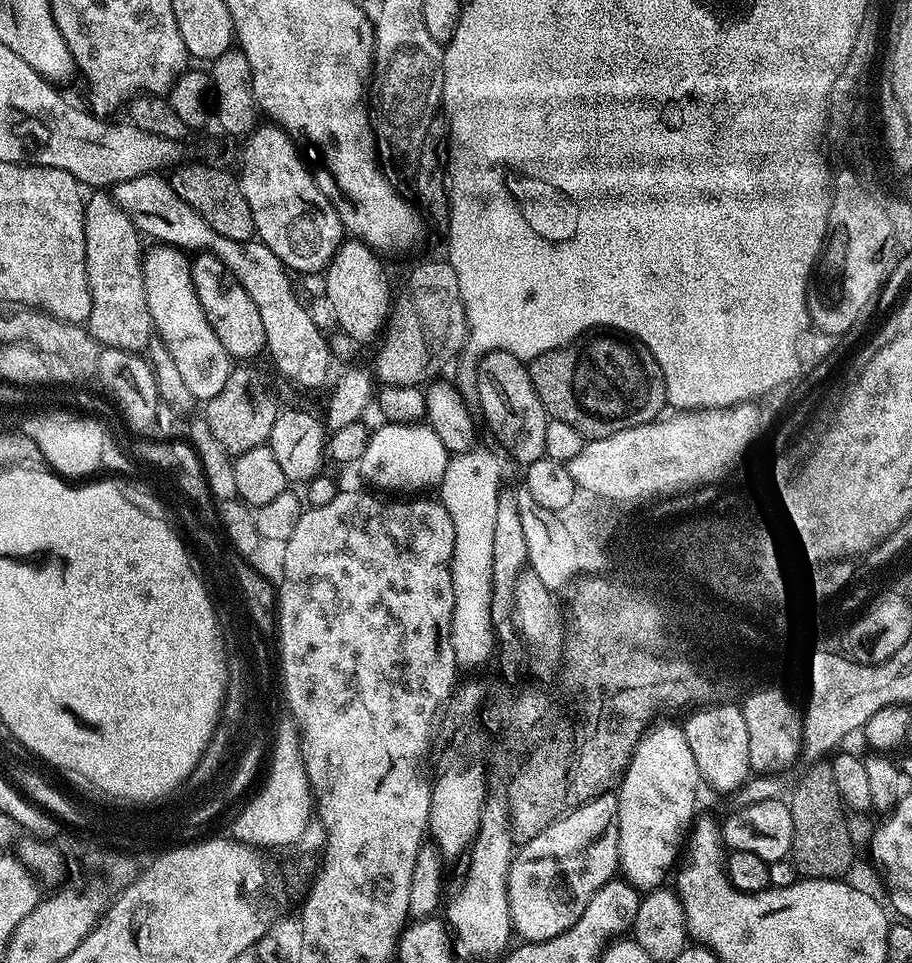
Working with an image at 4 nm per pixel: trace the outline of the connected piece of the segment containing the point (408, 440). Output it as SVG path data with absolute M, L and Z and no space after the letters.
M424 422L381 425L369 435L366 451L358 461L358 469L373 484L371 487L385 488L388 494L420 494L423 488L435 489L446 474L450 459L446 446L442 446L442 438Z

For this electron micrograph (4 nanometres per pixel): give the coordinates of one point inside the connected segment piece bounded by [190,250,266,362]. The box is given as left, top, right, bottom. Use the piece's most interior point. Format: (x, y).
(231, 312)

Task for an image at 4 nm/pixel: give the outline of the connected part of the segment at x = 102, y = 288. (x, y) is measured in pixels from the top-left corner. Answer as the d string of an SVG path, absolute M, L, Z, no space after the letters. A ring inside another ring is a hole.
M104 190L93 191L91 195L84 201L86 274L92 299L92 309L86 327L88 333L96 339L96 343L105 348L122 348L127 352L143 353L154 329L150 318L150 306L146 302L144 257L142 247L140 248L142 236L132 225L132 219L118 206L115 195Z

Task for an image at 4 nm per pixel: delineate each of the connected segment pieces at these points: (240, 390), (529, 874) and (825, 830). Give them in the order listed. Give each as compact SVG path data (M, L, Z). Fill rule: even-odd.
M236 366L233 367L232 373L226 378L226 386L222 386L222 390L214 398L210 398L203 405L202 419L210 426L210 431L214 434L214 438L218 442L222 442L222 446L230 454L239 454L246 450L254 450L254 446L268 443L268 435L276 421L278 405L276 405L276 396L270 389L264 385L264 376L256 368L248 368L252 366Z
M609 791L598 797L596 800L588 801L584 805L578 806L576 809L569 812L567 816L561 816L553 821L548 828L542 830L537 837L530 839L513 855L512 865L508 871L508 902L511 908L511 918L513 931L520 936L523 941L532 943L534 941L548 941L550 938L557 937L565 930L569 929L582 916L583 910L590 902L590 898L594 897L602 885L607 880L613 879L617 875L620 865L619 856L619 822L618 822L618 800L615 791Z
M816 762L800 780L787 801L788 814L792 825L792 847L790 861L797 877L805 880L842 880L852 868L856 848L852 845L852 832L844 817L846 805L840 799L838 786L834 786L832 765Z

